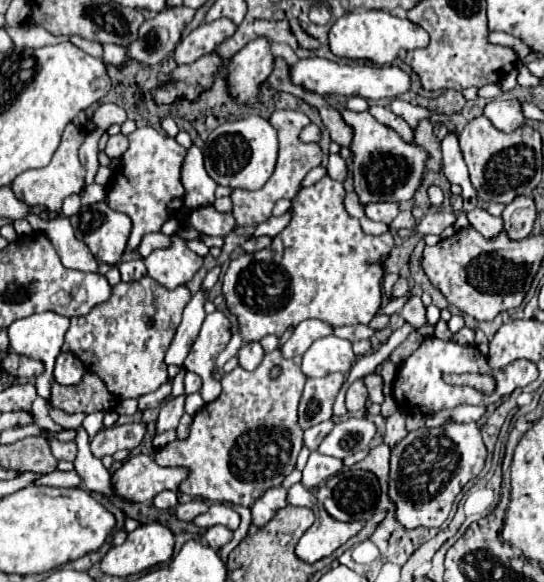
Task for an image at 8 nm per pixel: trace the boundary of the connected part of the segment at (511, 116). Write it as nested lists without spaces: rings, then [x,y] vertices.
[[[489,101],[485,105],[483,115],[501,131],[511,133],[519,125],[523,125],[523,113],[519,101]]]

